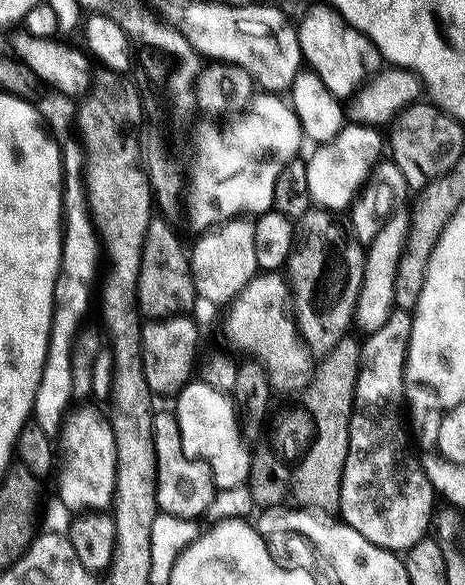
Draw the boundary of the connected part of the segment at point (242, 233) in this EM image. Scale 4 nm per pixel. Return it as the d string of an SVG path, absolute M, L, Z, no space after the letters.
M248 217L225 219L190 247L191 270L196 294L208 303L227 305L258 273L254 254L255 222Z

